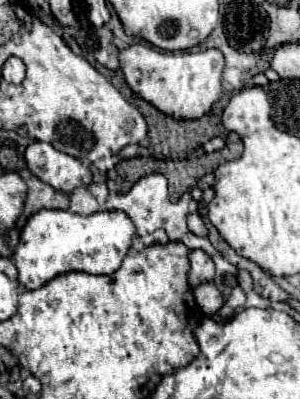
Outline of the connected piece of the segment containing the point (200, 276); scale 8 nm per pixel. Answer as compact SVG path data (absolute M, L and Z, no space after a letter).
M191 250L189 252L189 286L195 288L197 284L209 282L215 278L215 264L209 254L203 250Z

